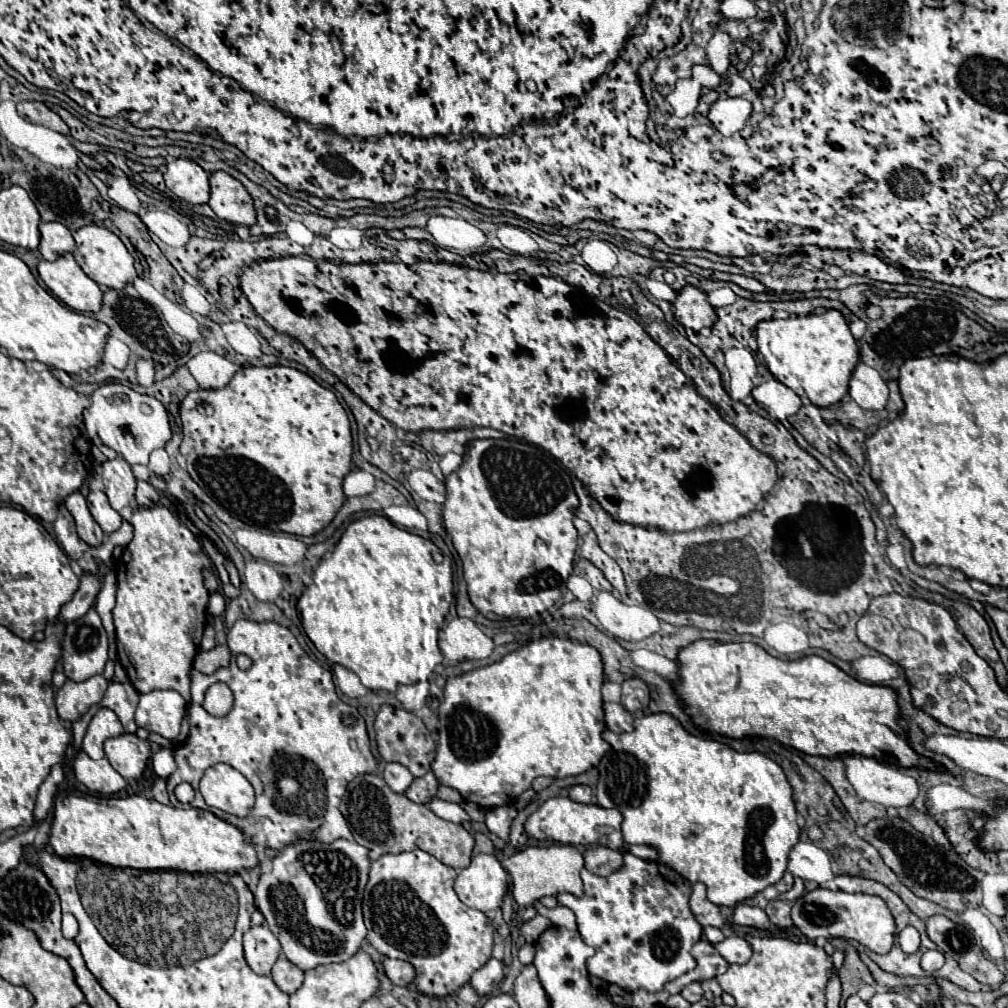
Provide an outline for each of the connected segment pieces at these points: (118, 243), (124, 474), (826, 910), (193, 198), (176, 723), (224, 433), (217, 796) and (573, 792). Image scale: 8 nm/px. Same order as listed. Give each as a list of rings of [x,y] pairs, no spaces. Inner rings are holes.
[[[84,226],[74,232],[74,240],[76,240],[76,250],[72,254],[74,254],[76,262],[80,264],[80,268],[96,284],[106,286],[106,288],[124,288],[126,284],[130,284],[136,278],[134,258],[130,256],[126,246],[114,232],[100,228],[100,226]]]
[[[124,458],[108,460],[100,466],[100,478],[104,484],[104,492],[114,510],[122,510],[134,502],[136,478],[130,470],[130,464]]]
[[[816,888],[800,896],[792,908],[792,920],[794,920],[794,926],[808,940],[818,940],[818,938],[856,940],[876,954],[890,952],[892,942],[894,942],[894,932],[896,932],[892,914],[888,906],[884,904],[884,900],[880,900],[878,896],[832,892],[826,888]]]
[[[168,160],[164,182],[178,198],[190,204],[206,204],[210,198],[208,174],[194,160]]]
[[[152,690],[148,694],[140,694],[136,724],[168,740],[176,740],[184,714],[186,700],[176,690]]]
[[[246,366],[246,368],[240,368],[234,374],[234,378],[230,380],[230,384],[222,390],[190,392],[180,404],[180,418],[182,418],[182,434],[184,434],[182,444],[180,444],[180,452],[188,462],[188,474],[214,502],[218,502],[224,510],[228,510],[234,518],[242,520],[244,524],[268,528],[268,530],[274,530],[274,532],[296,534],[296,536],[314,536],[316,532],[324,530],[334,520],[336,512],[346,502],[346,496],[344,496],[344,490],[342,490],[342,480],[352,468],[352,452],[354,452],[352,434],[350,434],[350,420],[348,420],[348,414],[346,414],[344,406],[338,402],[336,394],[332,390],[320,386],[308,374],[304,374],[300,370],[294,370],[294,368],[286,368],[286,366]],[[196,402],[210,404],[214,412],[210,416],[200,414],[196,410]]]
[[[214,764],[200,780],[200,792],[208,806],[244,818],[255,804],[252,784],[228,764]]]
[[[572,786],[570,788],[570,798],[574,802],[588,804],[588,802],[592,802],[592,790],[590,790],[590,786]]]

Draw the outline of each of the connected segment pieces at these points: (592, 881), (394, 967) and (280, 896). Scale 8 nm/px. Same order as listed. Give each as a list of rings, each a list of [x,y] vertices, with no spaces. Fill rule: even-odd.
[[[626,852],[622,870],[602,878],[584,868],[582,880],[584,894],[580,898],[568,892],[558,894],[556,898],[562,906],[570,908],[576,914],[576,924],[582,940],[596,950],[596,954],[586,960],[590,976],[596,976],[608,984],[618,984],[628,992],[660,992],[664,990],[666,982],[676,980],[678,976],[696,966],[696,960],[692,958],[690,950],[700,940],[702,928],[700,924],[696,924],[696,918],[688,908],[688,892],[692,892],[692,884],[684,880],[678,872],[672,872],[672,868],[660,862],[646,862]]]
[[[384,958],[384,972],[386,976],[398,984],[398,986],[408,986],[414,982],[416,978],[416,970],[412,964],[404,962],[404,960],[392,960],[392,958]]]
[[[300,840],[284,848],[272,862],[272,870],[260,876],[258,888],[254,892],[256,908],[264,914],[268,928],[280,940],[286,958],[300,970],[310,970],[320,964],[344,962],[352,958],[362,940],[366,938],[366,926],[362,918],[362,896],[368,882],[368,850],[356,842],[336,840],[324,844],[318,840]]]

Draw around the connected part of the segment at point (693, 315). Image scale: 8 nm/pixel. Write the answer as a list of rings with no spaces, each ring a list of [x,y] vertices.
[[[686,286],[678,292],[674,302],[674,316],[684,328],[694,332],[712,326],[718,320],[716,310],[708,302],[708,296],[694,286]]]

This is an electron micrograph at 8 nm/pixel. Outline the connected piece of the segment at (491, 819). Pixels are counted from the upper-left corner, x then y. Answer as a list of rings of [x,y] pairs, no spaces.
[[[500,806],[500,808],[486,810],[486,826],[498,838],[508,842],[510,824],[512,824],[514,816],[516,816],[516,808],[514,806]]]

